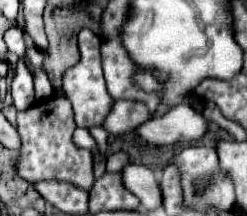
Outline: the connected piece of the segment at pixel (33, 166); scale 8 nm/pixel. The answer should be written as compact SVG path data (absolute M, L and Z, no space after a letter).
M57 94L55 98L18 112L18 134L22 138L20 160L16 164L18 174L28 182L58 180L90 190L94 184L94 157L89 150L79 148L72 142L76 127L71 103L63 95Z

